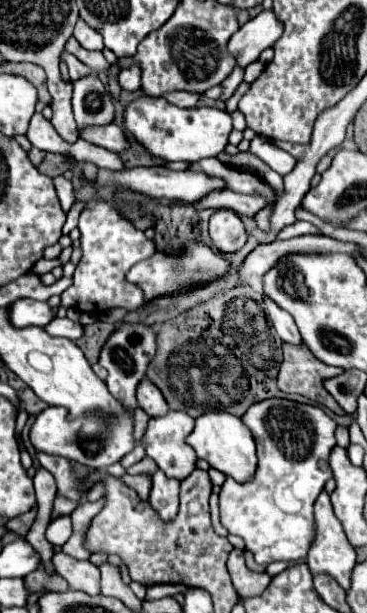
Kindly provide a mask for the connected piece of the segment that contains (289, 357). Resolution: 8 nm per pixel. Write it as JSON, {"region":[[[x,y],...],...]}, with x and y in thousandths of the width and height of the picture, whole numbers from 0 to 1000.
{"region":[[[771,563],[771,595],[760,602],[755,628],[777,641],[809,641],[826,644],[891,667],[902,667],[913,677],[940,677],[940,670],[924,664],[924,657],[886,638],[880,622],[918,615],[935,608],[935,602],[891,599],[869,586],[847,579],[837,566],[804,569],[798,563]]]}

